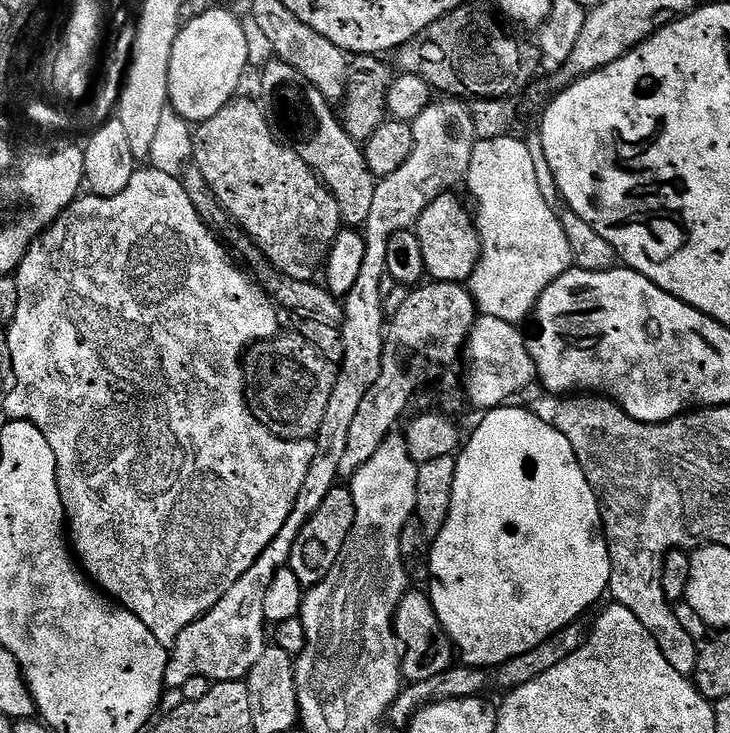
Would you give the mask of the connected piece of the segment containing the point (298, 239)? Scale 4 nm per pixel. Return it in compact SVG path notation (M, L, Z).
M233 98L226 107L218 110L218 114L214 118L204 121L194 132L194 166L198 170L202 170L202 178L206 178L206 182L210 186L210 190L214 190L214 194L218 198L218 202L222 202L224 209L236 219L236 223L244 229L244 233L254 241L260 248L260 252L274 268L277 268L282 274L286 274L290 278L298 278L299 280L312 280L313 277L325 267L328 251L331 250L332 244L336 241L336 236L342 231L342 221L340 219L340 207L338 202L334 202L334 194L330 194L328 187L316 176L310 166L306 166L306 162L302 162L302 158L287 143L279 144L277 133L274 131L265 109L259 108L252 100L240 100L241 98Z

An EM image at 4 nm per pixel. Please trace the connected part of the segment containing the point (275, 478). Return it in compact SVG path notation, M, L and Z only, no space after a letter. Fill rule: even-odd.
M144 166L132 175L130 186L126 186L126 190L122 190L122 194L114 194L113 196L81 195L56 221L44 229L37 239L32 241L32 247L28 249L24 261L20 263L20 267L14 273L18 286L18 310L6 328L8 349L12 359L12 381L7 396L3 397L2 400L5 417L8 420L30 422L34 426L38 426L38 430L42 430L42 434L46 434L46 442L50 442L50 450L54 450L58 490L62 498L67 523L70 525L70 544L88 579L104 595L111 596L120 607L130 610L138 618L142 618L142 622L146 622L146 626L150 626L150 634L154 634L154 638L158 638L158 642L162 642L162 646L169 650L175 646L176 639L182 634L182 630L186 630L186 626L193 624L199 616L205 616L222 599L226 590L230 590L230 586L234 586L234 582L238 582L238 578L242 578L242 574L246 574L246 570L250 570L250 566L254 566L254 562L258 562L262 550L266 550L266 546L270 546L270 542L274 542L274 534L278 534L278 530L282 530L282 526L286 526L286 518L290 518L290 510L294 510L294 502L302 490L304 475L308 473L314 451L311 443L284 440L281 436L275 436L273 432L266 430L266 426L262 426L262 422L258 422L258 418L252 413L252 408L248 405L244 379L245 355L253 344L262 340L275 340L281 328L280 320L276 317L277 309L270 303L268 293L247 271L240 272L239 267L241 268L241 265L233 259L229 249L218 239L216 232L205 224L203 218L198 214L198 210L194 210L194 202L190 202L190 194L186 194L183 183L175 176L162 174L162 170Z

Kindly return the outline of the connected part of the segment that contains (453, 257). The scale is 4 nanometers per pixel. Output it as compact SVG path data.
M455 191L444 192L421 214L414 229L422 246L425 273L441 284L468 282L479 264L480 229L476 226L473 213L464 209Z

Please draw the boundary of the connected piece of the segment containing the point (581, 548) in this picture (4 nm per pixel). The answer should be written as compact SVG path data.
M499 407L485 411L483 413L484 421L476 428L476 433L472 437L467 437L466 443L459 449L456 456L456 473L454 474L454 494L450 502L450 514L446 518L446 526L442 526L442 530L431 541L432 553L430 554L430 585L432 584L432 592L430 591L430 599L434 610L438 614L438 618L444 627L444 633L452 640L453 649L458 653L459 659L463 663L470 664L474 668L482 668L485 670L495 669L497 666L507 662L508 659L517 658L518 655L526 654L527 651L541 646L542 642L546 642L554 634L558 634L564 628L577 623L581 619L587 608L592 608L599 602L608 592L608 583L610 582L610 554L608 553L608 543L604 537L604 530L600 522L600 507L598 506L598 498L594 494L594 490L590 490L590 482L586 482L586 474L582 474L582 466L578 462L578 458L574 454L574 446L570 446L570 442L566 438L566 434L562 434L552 424L542 422L542 418L535 411L526 408L506 408Z

